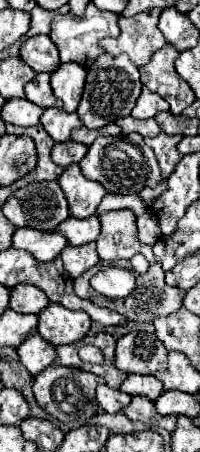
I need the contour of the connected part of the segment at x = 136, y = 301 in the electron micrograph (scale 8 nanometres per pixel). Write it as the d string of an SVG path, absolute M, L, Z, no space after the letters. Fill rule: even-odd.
M102 262L98 266L94 266L92 270L84 272L82 278L76 278L74 280L74 292L80 296L80 298L86 298L86 300L92 300L94 304L98 306L106 306L110 310L116 310L120 314L124 314L128 320L132 322L148 322L148 320L154 320L156 316L168 316L172 312L176 312L180 306L182 306L182 290L180 288L170 288L166 282L164 282L164 270L160 268L160 264L152 264L148 268L146 274L136 274L136 290L126 296L126 298L120 298L120 300L110 300L110 298L104 298L100 294L94 292L94 288L90 286L90 278L98 272L98 268L102 268Z

